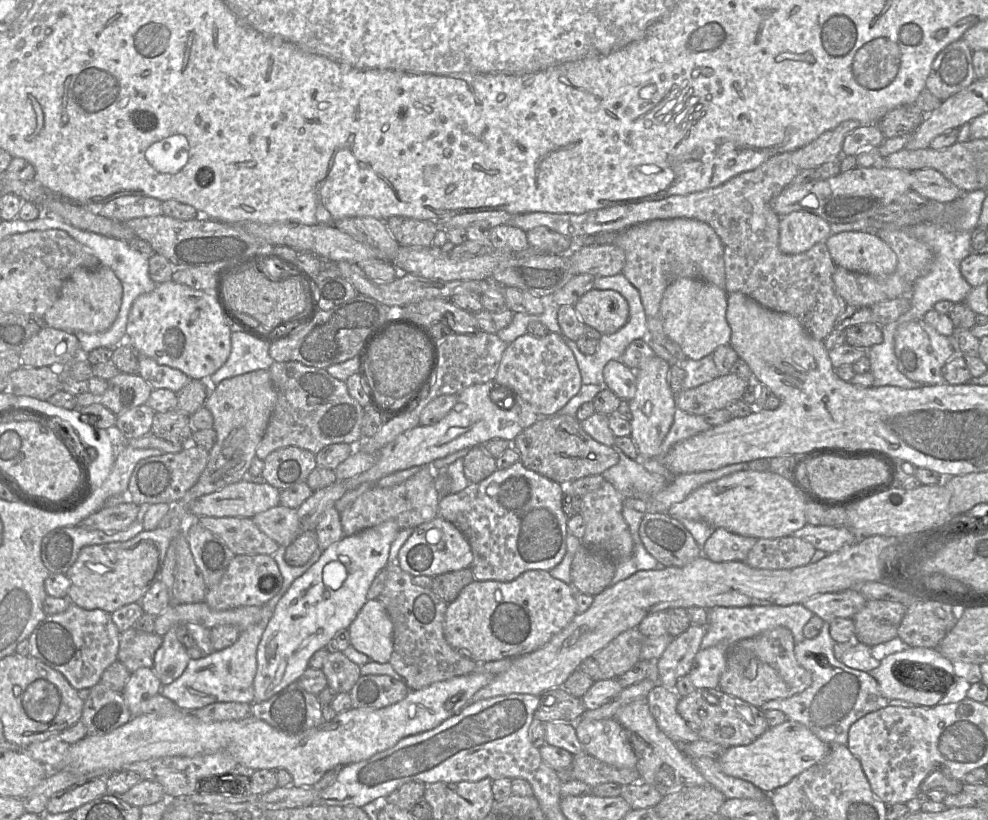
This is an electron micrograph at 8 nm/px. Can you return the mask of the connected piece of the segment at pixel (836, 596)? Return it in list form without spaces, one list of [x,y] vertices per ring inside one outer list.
[[[854,590],[825,593],[806,600],[802,605],[824,623],[835,618],[851,618],[863,608],[867,599]]]

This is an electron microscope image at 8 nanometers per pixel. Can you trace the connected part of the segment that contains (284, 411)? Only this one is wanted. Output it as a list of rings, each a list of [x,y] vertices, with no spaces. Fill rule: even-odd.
[[[299,361],[274,362],[272,366],[270,366],[269,372],[270,372],[271,379],[273,381],[274,387],[277,392],[277,402],[271,414],[264,436],[256,449],[256,457],[258,457],[261,460],[264,460],[272,451],[277,450],[279,448],[287,447],[287,446],[300,447],[316,454],[323,447],[327,445],[342,443],[342,442],[350,444],[355,441],[358,441],[361,438],[363,407],[358,403],[356,399],[354,399],[349,394],[347,385],[345,383],[346,381],[342,381],[337,378],[334,378],[326,371],[326,369],[307,366]]]

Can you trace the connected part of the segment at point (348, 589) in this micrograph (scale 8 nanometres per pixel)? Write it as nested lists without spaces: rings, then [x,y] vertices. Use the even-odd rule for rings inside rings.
[[[388,520],[382,522],[378,525],[369,527],[360,532],[357,532],[352,535],[344,536],[339,541],[329,545],[321,554],[320,558],[300,577],[298,577],[289,587],[285,595],[277,603],[274,613],[267,624],[267,627],[262,635],[261,641],[257,648],[257,671],[254,678],[254,702],[262,702],[268,700],[273,695],[277,694],[293,682],[299,680],[304,671],[309,667],[309,660],[311,656],[318,650],[322,648],[327,648],[330,646],[330,642],[334,635],[341,629],[348,629],[350,624],[356,618],[357,614],[367,601],[367,592],[368,589],[374,580],[375,576],[388,565],[388,558],[390,547],[397,534],[401,530],[400,526],[395,520]]]

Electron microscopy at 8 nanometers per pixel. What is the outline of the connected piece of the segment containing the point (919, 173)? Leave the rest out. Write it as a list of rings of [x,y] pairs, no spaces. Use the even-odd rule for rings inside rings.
[[[919,169],[913,173],[913,191],[927,198],[929,201],[951,203],[964,193],[942,173],[935,169]]]

